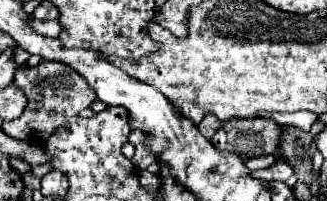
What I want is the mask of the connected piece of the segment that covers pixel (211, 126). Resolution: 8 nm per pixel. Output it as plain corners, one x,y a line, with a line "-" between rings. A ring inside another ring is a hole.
206,114
206,118
196,126
200,132
202,132
202,136
206,136
206,138
212,138
214,136
214,132
220,128
220,120
216,118
216,116
210,116
210,114

